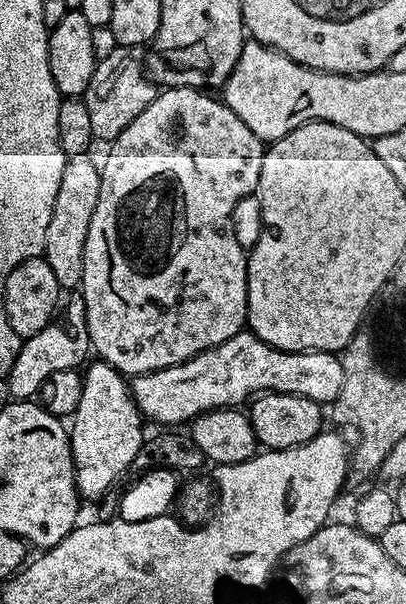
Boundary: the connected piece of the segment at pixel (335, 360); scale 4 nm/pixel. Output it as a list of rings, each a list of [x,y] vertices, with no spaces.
[[[243,329],[240,333],[236,333],[236,337],[232,337],[228,341],[224,341],[220,345],[216,345],[212,349],[202,351],[199,355],[194,355],[188,361],[172,365],[168,369],[160,369],[159,371],[149,371],[143,375],[133,376],[132,382],[129,384],[130,392],[134,397],[135,404],[138,406],[140,421],[143,428],[150,433],[186,433],[195,428],[202,419],[218,414],[224,411],[240,411],[249,408],[249,403],[256,403],[261,400],[259,394],[261,391],[270,391],[275,396],[280,395],[299,395],[302,399],[311,399],[323,405],[329,404],[332,397],[336,397],[336,393],[340,393],[340,385],[344,385],[344,369],[342,368],[342,360],[337,354],[329,351],[281,351],[272,345],[268,345],[264,341],[260,341],[260,337],[256,337],[253,331]]]

